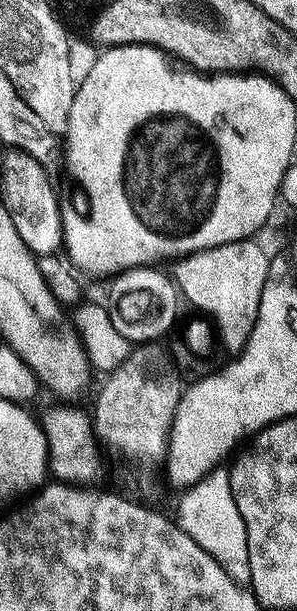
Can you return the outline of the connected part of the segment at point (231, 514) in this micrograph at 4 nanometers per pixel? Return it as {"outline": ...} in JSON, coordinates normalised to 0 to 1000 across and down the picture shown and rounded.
{"outline":[[[754,768],[710,771],[667,794],[630,799],[616,810],[599,845],[609,866],[653,879],[653,885],[667,885],[667,892],[680,892],[680,899],[694,899],[694,905],[707,905],[707,912],[747,925],[747,931],[791,954],[845,956],[828,853],[815,853],[815,840],[801,840],[801,820],[788,820],[778,776]]]}

